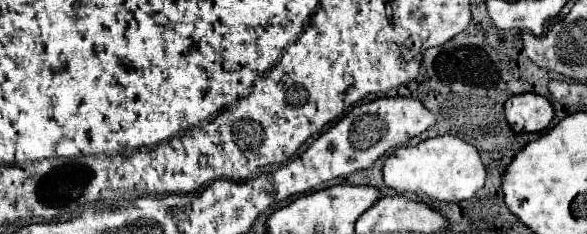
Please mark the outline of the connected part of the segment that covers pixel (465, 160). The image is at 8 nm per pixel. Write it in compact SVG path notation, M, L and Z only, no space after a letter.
M441 135L425 139L413 147L395 149L385 159L383 181L389 189L399 193L423 193L433 201L459 203L471 199L483 187L485 167L473 145L453 135Z

